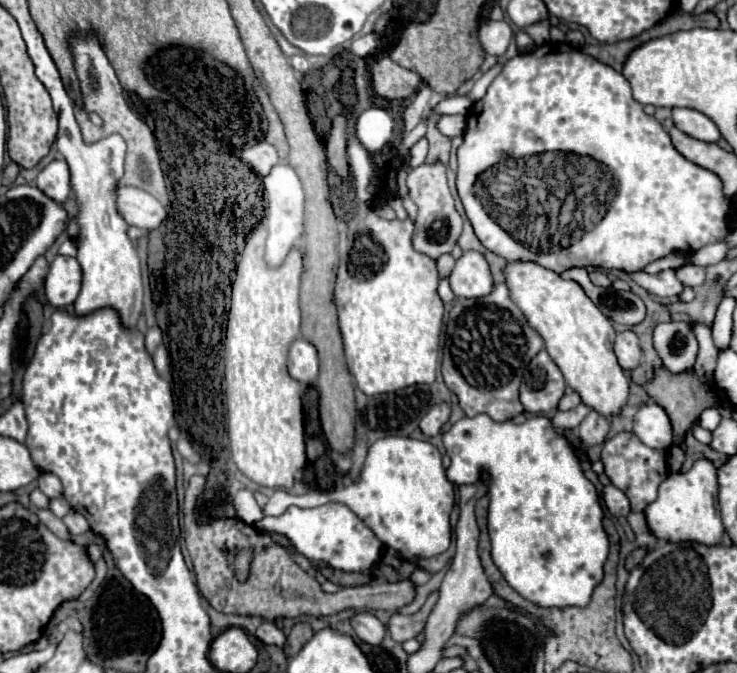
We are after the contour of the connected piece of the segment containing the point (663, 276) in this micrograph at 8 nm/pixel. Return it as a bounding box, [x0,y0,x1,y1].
[628,270,684,296]

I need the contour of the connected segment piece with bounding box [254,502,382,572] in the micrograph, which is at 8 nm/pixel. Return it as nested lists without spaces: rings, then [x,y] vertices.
[[[328,502],[316,508],[290,506],[282,516],[264,516],[254,522],[256,528],[266,532],[280,532],[288,536],[294,548],[312,562],[324,562],[334,570],[342,572],[370,572],[382,558],[382,542],[374,532],[344,504]]]

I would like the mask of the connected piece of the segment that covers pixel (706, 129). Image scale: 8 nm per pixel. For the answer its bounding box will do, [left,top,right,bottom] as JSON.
[672,108,720,142]

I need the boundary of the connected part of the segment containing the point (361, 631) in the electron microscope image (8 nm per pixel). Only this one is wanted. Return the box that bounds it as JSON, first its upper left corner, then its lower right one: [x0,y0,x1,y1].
[350,612,386,646]

